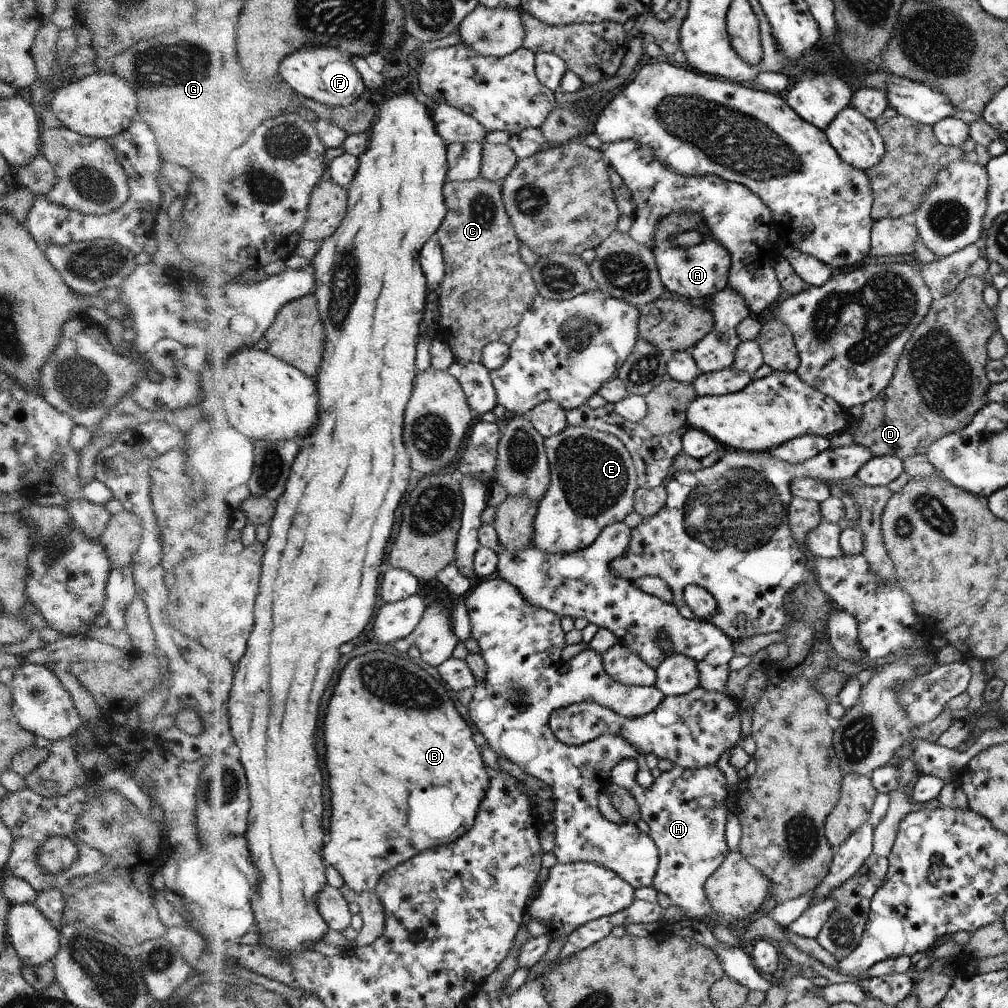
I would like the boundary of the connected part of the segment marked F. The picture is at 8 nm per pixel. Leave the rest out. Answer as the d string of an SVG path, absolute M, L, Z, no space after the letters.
M308 46L288 56L281 67L281 75L296 92L328 106L347 107L358 102L368 90L362 72L350 55L330 46Z

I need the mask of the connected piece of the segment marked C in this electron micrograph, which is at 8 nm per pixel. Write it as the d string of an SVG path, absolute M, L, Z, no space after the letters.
M482 177L469 181L448 181L448 214L443 227L438 231L447 262L446 280L440 286L440 309L444 316L444 333L459 360L480 363L483 351L496 341L504 340L539 295L539 288L529 267L518 252L521 243L516 236L505 209L501 193L501 183L488 182Z

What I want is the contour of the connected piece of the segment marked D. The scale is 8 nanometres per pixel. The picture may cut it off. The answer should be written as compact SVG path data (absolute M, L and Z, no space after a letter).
M968 276L951 295L936 299L936 308L928 311L928 320L924 320L920 328L916 327L916 336L911 336L912 344L908 344L904 360L899 360L900 372L896 372L896 380L891 380L882 395L863 404L862 416L851 431L856 445L870 448L876 457L892 455L904 460L925 454L936 440L966 428L975 415L989 404L986 344L999 324L996 324L993 310L982 300L982 290L988 283L988 277Z

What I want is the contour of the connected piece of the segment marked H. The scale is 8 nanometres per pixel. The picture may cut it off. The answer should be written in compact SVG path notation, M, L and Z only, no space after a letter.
M634 759L620 760L611 770L610 780L611 783L626 788L633 794L640 808L641 819L648 824L647 834L658 845L659 868L652 886L658 892L664 892L674 905L680 906L686 919L700 921L702 916L708 916L712 911L706 891L707 879L715 874L718 866L722 866L722 860L727 858L726 854L729 851L724 840L724 822L728 818L724 800L730 794L726 790L726 778L716 765L694 770L675 765L672 770L661 772L661 776L654 779L650 788L642 788L636 782L637 770L638 764Z

